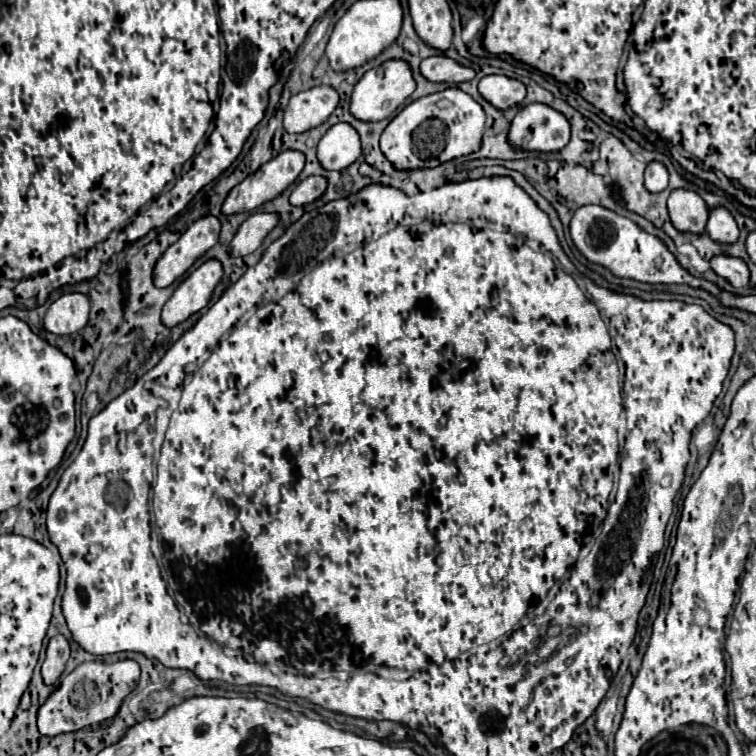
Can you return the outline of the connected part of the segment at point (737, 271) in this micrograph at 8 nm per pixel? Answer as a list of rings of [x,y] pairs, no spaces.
[[[716,255],[710,259],[710,267],[724,279],[728,279],[734,287],[744,287],[750,279],[750,271],[748,265],[744,263],[744,259],[736,259],[736,257],[728,257],[728,255]]]

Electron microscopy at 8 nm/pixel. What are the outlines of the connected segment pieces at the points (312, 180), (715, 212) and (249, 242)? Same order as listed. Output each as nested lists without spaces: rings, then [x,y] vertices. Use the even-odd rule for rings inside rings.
[[[312,175],[312,177],[306,177],[304,181],[300,181],[296,185],[296,189],[292,191],[290,195],[290,203],[292,205],[306,205],[306,203],[312,203],[316,201],[328,187],[328,181],[326,177],[322,175]]]
[[[712,207],[710,209],[706,231],[714,241],[720,241],[720,243],[734,243],[740,233],[732,213],[726,207]]]
[[[252,213],[236,231],[232,243],[230,243],[230,255],[232,257],[246,257],[248,253],[256,251],[264,237],[278,225],[280,215],[278,213]]]

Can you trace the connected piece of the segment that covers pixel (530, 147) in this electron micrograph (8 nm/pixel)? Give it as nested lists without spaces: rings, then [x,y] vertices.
[[[530,103],[518,111],[510,125],[510,143],[526,151],[558,151],[570,141],[568,119],[544,103]]]

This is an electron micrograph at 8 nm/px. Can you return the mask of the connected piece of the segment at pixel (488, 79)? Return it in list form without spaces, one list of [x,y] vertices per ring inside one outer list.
[[[486,75],[478,83],[478,91],[486,101],[490,101],[498,109],[508,109],[518,105],[526,97],[526,87],[512,77],[506,75]]]

